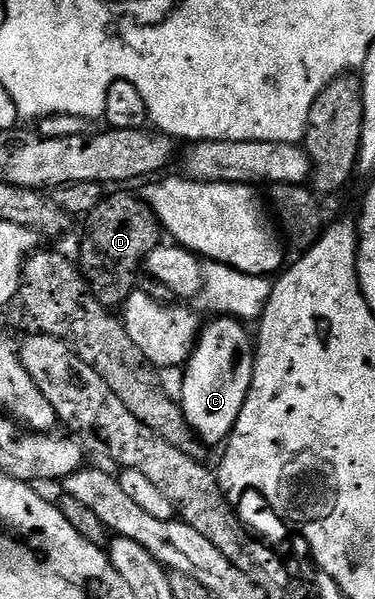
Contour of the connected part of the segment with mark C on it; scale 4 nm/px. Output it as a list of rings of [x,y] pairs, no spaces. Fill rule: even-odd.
[[[217,317],[197,334],[193,351],[184,366],[185,382],[179,392],[179,404],[185,412],[187,423],[206,446],[220,446],[229,440],[239,411],[249,394],[253,378],[255,345],[244,324],[232,317]]]

